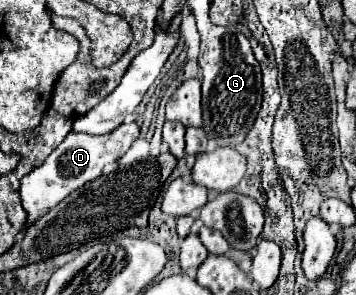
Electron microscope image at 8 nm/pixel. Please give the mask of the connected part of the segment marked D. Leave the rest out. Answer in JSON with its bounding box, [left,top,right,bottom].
[20,120,140,226]

